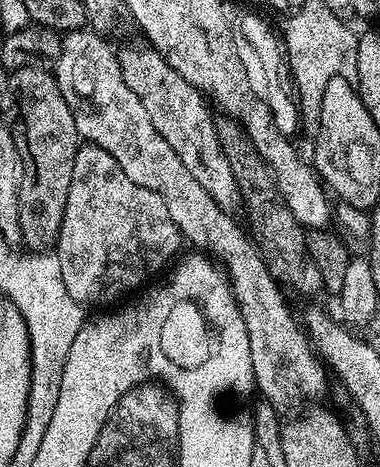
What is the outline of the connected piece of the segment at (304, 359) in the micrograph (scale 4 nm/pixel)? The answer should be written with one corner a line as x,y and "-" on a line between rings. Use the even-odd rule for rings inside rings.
90,29
66,32
62,36
58,58
53,63
55,80
73,113
80,140
101,145
132,181
158,193
169,208
169,217
173,217
180,236
186,242
188,239
196,243
199,246
196,248
205,249
210,258
222,264
249,333
249,357
253,357
253,377
258,394
263,394
268,405
282,417
298,412
308,401
318,400
315,399
318,395
326,393
328,368
315,354
297,315
291,312
283,296
284,288
272,275
263,252
248,232
246,235
235,224
236,216
223,211
221,205
205,193
193,173
185,169
181,157
173,153
169,141
153,129
145,105
141,105
137,93
125,85
116,48
111,48
107,42
104,36

